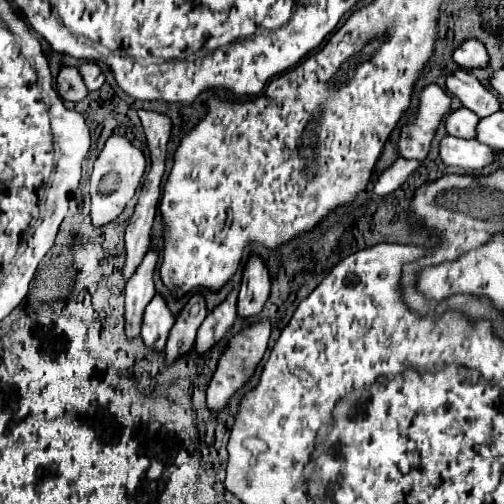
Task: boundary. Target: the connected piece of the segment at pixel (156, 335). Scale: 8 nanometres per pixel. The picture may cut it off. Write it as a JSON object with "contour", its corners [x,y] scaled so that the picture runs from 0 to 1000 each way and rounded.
{"contour":[[[308,581],[300,601],[288,609],[288,625],[284,625],[284,641],[280,641],[280,669],[284,669],[288,685],[300,692],[312,692],[312,696],[323,696],[343,641],[347,641],[347,629],[335,617],[323,585]]]}

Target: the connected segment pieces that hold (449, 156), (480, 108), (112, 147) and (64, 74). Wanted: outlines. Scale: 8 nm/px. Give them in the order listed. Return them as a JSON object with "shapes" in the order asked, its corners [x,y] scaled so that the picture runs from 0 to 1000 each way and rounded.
{"shapes":[[[[883,268],[871,284],[871,312],[887,331],[915,331],[942,343],[978,323],[978,296],[942,276]]],[[[907,137],[903,145],[883,153],[883,173],[895,188],[903,188],[919,212],[935,216],[950,232],[966,232],[982,220],[990,220],[990,196],[986,188],[958,173],[935,145],[923,137]]],[[[220,268],[196,304],[185,343],[181,343],[181,435],[185,446],[208,446],[220,442],[256,403],[256,395],[268,387],[268,375],[288,343],[292,319],[276,292],[268,292],[252,272]]],[[[125,133],[113,153],[113,181],[129,200],[161,200],[177,181],[153,133]]]]}

